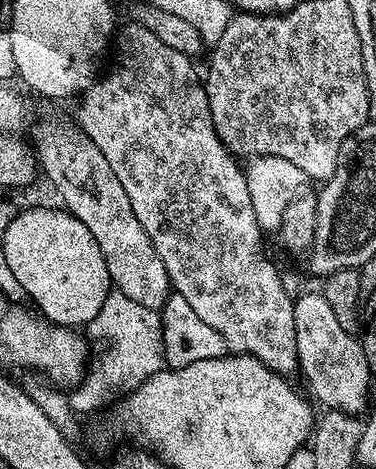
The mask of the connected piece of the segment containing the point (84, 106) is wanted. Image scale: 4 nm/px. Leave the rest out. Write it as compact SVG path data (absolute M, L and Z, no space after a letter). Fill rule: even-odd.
M130 21L126 28L119 30L116 35L116 46L112 51L114 64L110 67L110 72L103 74L91 87L81 96L82 104L78 107L76 122L81 127L82 132L91 139L104 153L108 165L112 165L112 173L116 173L116 178L120 180L120 185L124 185L124 193L128 193L128 201L132 201L132 213L136 213L136 221L148 233L152 245L156 245L156 253L160 253L160 261L164 261L164 269L168 269L171 288L192 305L193 312L204 321L205 325L210 325L212 329L220 333L220 337L226 342L227 348L231 352L239 355L251 355L260 360L268 369L272 369L277 375L283 377L293 376L299 370L298 354L296 353L296 321L294 320L295 300L286 292L286 287L282 284L282 275L274 268L274 263L266 259L262 252L263 229L257 223L256 213L253 211L252 199L248 193L248 183L243 168L238 165L235 156L226 150L222 144L221 137L216 133L212 113L208 105L206 88L203 80L194 72L195 60L184 53L178 53L171 46L164 45L155 33L149 32L141 24Z

